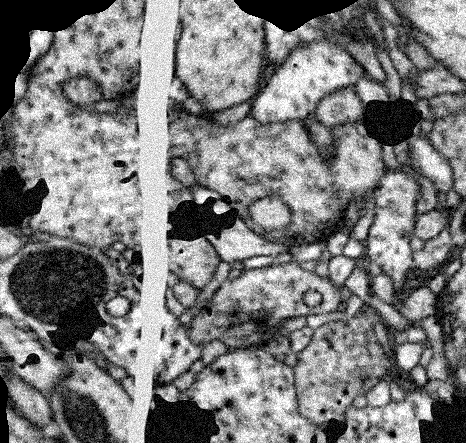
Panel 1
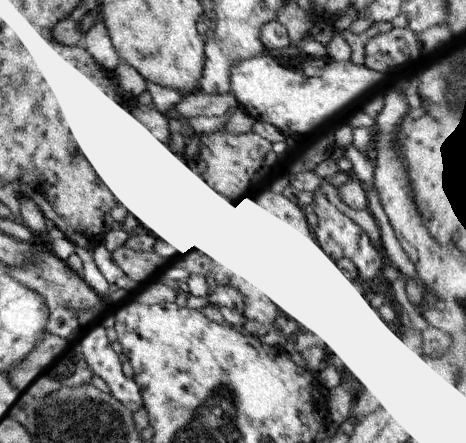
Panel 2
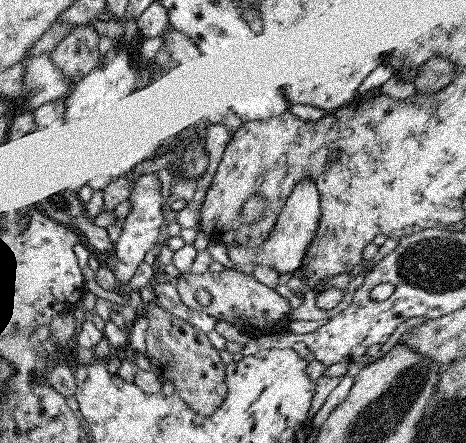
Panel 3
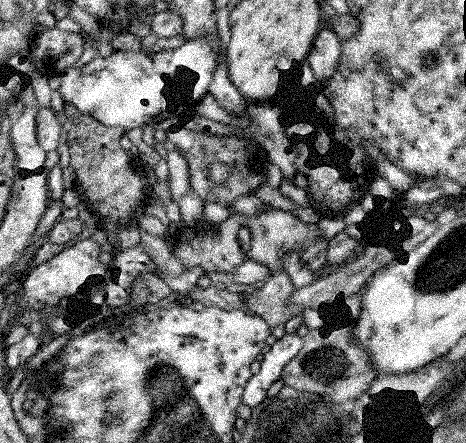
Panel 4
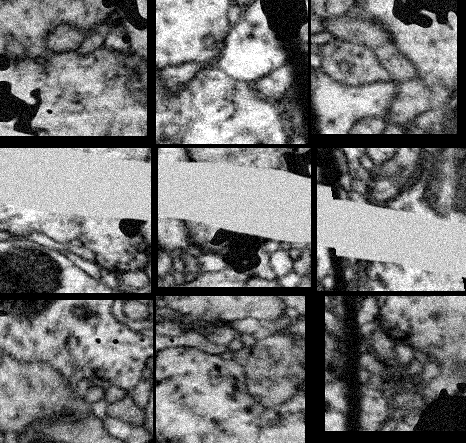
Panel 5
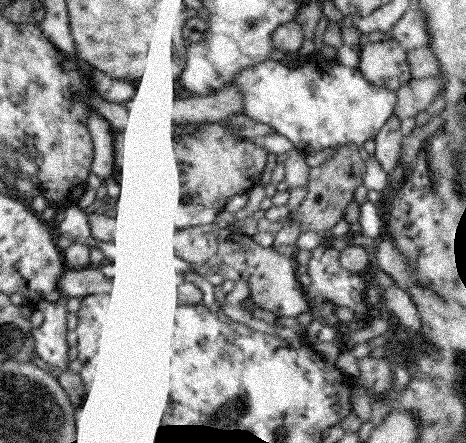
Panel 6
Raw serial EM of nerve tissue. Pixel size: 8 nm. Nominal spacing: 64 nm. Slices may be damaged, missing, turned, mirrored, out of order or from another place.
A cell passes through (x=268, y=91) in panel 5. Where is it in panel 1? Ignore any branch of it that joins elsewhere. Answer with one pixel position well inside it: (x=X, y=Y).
(x=348, y=105)

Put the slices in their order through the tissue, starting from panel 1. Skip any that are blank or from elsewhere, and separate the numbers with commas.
1, 3, 5, 6, 2, 4

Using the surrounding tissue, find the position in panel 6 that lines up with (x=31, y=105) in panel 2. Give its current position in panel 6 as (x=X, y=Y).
(x=10, y=61)

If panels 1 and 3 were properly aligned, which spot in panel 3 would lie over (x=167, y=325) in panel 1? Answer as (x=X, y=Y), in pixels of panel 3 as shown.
(x=347, y=318)

